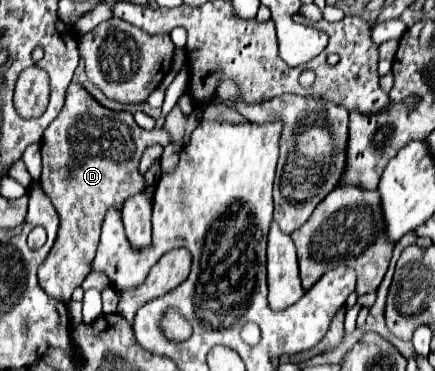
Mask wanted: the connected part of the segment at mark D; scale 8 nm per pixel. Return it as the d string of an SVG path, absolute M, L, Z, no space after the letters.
M70 83L66 91L66 103L60 111L60 115L48 125L42 137L42 177L40 187L50 197L52 205L58 211L60 217L60 229L58 237L54 241L54 247L50 249L46 261L38 267L38 285L52 297L60 299L62 303L68 303L72 297L72 291L82 285L86 275L92 271L92 261L96 255L98 239L100 239L100 227L104 221L104 215L110 207L122 207L122 203L146 189L144 175L138 171L140 157L146 147L160 145L166 147L170 143L170 133L164 127L154 127L152 131L142 131L134 123L134 117L126 111L116 113L106 107L102 107L82 85Z

